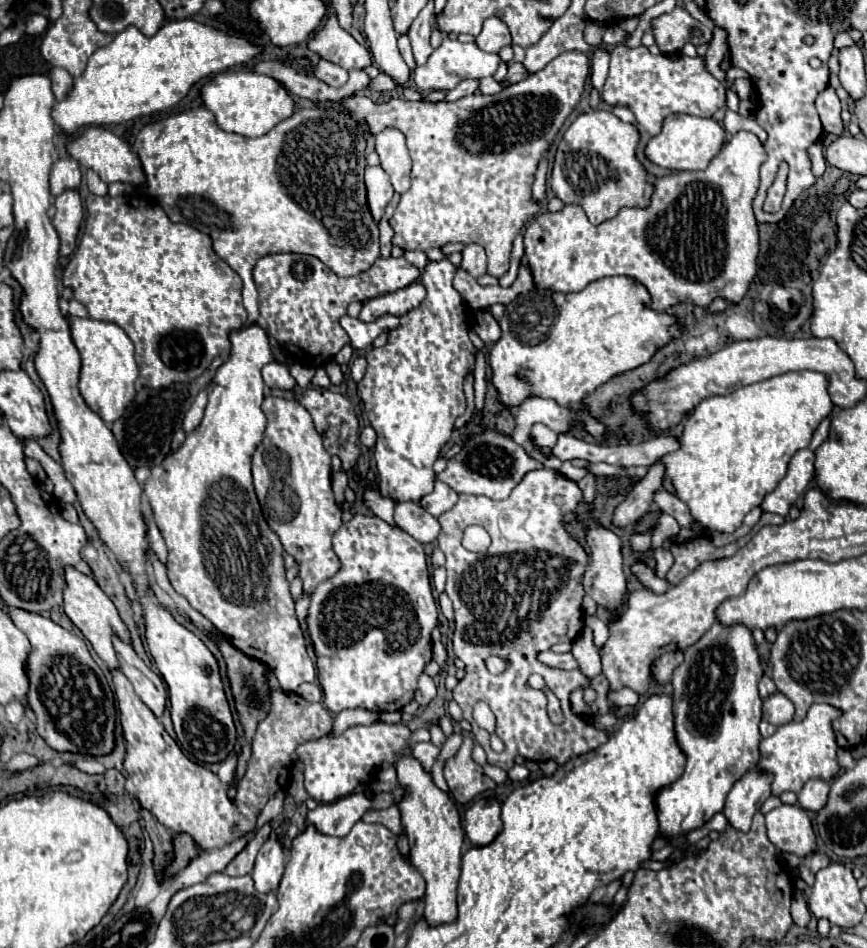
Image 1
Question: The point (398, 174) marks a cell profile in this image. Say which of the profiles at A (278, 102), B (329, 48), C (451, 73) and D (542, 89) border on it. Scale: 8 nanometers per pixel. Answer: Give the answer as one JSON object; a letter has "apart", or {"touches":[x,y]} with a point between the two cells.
{"A":"apart","B":"apart","C":"apart","D":{"touches":[407,151]}}

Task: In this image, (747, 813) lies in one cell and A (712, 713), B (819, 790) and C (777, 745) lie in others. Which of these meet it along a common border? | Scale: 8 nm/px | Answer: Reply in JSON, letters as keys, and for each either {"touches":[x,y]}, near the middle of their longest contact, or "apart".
{"A":{"touches":[732,787]},"B":"apart","C":{"touches":[771,776]}}

